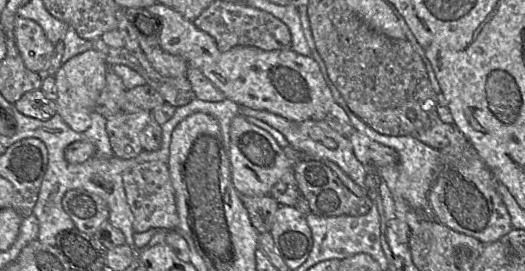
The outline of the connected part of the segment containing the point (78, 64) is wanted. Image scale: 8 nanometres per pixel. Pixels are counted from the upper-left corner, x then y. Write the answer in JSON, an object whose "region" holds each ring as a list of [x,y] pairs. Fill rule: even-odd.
{"region":[[[93,48],[67,60],[54,73],[57,114],[78,133],[86,131],[91,125],[95,103],[106,83],[107,69],[103,55]]]}

